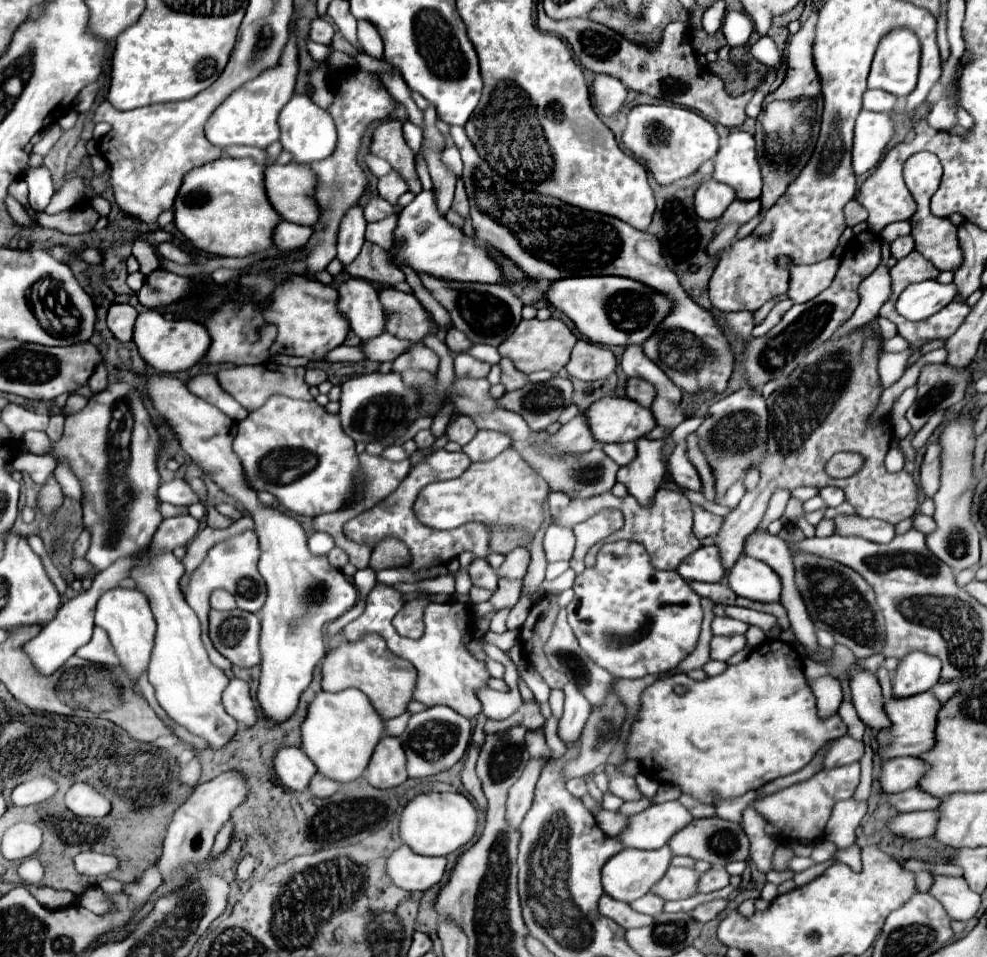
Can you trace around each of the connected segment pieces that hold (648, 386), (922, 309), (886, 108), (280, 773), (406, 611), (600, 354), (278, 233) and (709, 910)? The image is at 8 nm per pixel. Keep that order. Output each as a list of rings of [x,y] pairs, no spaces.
[[[631,377],[627,381],[627,397],[635,399],[643,407],[651,407],[653,399],[657,397],[657,389],[653,389],[653,383],[649,383],[645,379]]]
[[[935,279],[931,281],[921,281],[909,285],[897,301],[897,313],[903,315],[909,321],[921,321],[927,319],[929,315],[935,315],[941,311],[945,305],[949,305],[957,297],[957,285],[955,283],[937,283]]]
[[[867,89],[863,93],[863,109],[867,111],[877,111],[877,113],[889,113],[893,111],[897,105],[897,97],[895,95],[889,95],[885,91],[879,91],[879,89]]]
[[[283,747],[275,755],[275,773],[285,787],[293,791],[307,791],[309,779],[317,773],[317,767],[301,747]]]
[[[415,599],[415,601],[407,601],[405,607],[393,617],[393,627],[401,637],[407,639],[419,639],[423,635],[423,607],[429,601],[425,599]]]
[[[577,341],[571,361],[567,363],[567,373],[581,381],[597,381],[607,379],[615,373],[617,361],[615,355],[607,347],[599,347],[591,341]]]
[[[281,221],[275,227],[273,233],[273,241],[275,247],[281,251],[295,251],[297,247],[303,247],[307,243],[307,239],[311,237],[311,227],[303,227],[303,225],[295,225],[289,221]]]
[[[713,899],[713,901],[701,903],[691,911],[691,917],[701,923],[707,923],[707,921],[715,919],[727,905],[729,905],[729,899]]]

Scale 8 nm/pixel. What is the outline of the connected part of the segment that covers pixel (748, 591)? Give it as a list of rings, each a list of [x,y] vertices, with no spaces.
[[[741,555],[733,565],[733,569],[727,573],[727,579],[729,579],[729,587],[741,597],[763,603],[779,601],[779,593],[781,593],[779,577],[769,565],[753,557]]]

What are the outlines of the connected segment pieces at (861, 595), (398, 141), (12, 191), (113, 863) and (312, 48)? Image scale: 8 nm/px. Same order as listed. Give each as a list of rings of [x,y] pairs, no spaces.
[[[797,553],[793,555],[793,561],[795,583],[803,595],[809,617],[815,627],[829,631],[835,641],[851,649],[857,659],[881,655],[885,647],[885,619],[875,603],[873,587],[869,587],[869,583],[865,583],[865,579],[857,575],[857,571],[831,559],[821,559],[809,553]]]
[[[385,121],[373,133],[371,153],[385,159],[409,185],[411,193],[421,191],[421,181],[415,171],[415,155],[403,139],[401,121]]]
[[[19,179],[19,181],[11,183],[11,185],[9,185],[9,189],[7,189],[7,193],[9,193],[11,197],[15,197],[21,205],[28,204],[28,186],[23,179]]]
[[[85,851],[75,857],[75,869],[81,875],[93,875],[93,877],[107,877],[115,867],[117,867],[117,857],[95,853],[95,851]]]
[[[307,39],[307,51],[318,62],[325,61],[325,57],[327,57],[327,47],[325,45],[319,45],[319,43],[311,41],[311,39]]]

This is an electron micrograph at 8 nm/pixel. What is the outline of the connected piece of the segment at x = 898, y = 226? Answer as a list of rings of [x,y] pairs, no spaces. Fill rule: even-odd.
[[[897,221],[897,223],[891,223],[889,227],[885,227],[881,231],[881,239],[885,239],[887,243],[893,243],[893,239],[907,235],[909,231],[911,231],[911,223],[909,221]]]

